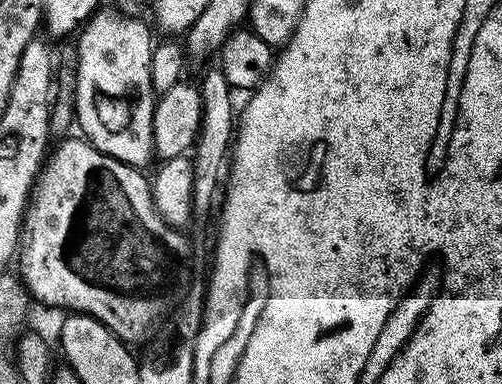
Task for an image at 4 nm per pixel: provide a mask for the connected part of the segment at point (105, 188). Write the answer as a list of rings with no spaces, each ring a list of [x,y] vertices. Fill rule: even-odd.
[[[60,139],[56,143],[59,145],[56,148],[54,145],[50,149],[45,163],[40,167],[38,176],[35,177],[35,184],[31,187],[31,194],[27,201],[27,210],[23,214],[21,247],[17,252],[17,264],[19,260],[17,272],[27,287],[28,293],[34,299],[36,296],[41,303],[48,304],[51,308],[71,308],[67,310],[75,314],[92,316],[94,320],[101,321],[114,336],[118,336],[128,345],[135,346],[138,340],[146,341],[152,329],[176,307],[181,296],[181,289],[192,279],[191,255],[193,255],[193,249],[191,242],[180,229],[171,227],[161,218],[151,197],[151,180],[143,177],[144,173],[140,169],[123,164],[117,158],[109,158],[103,152],[98,152],[93,145],[87,143],[86,139],[71,139]]]

